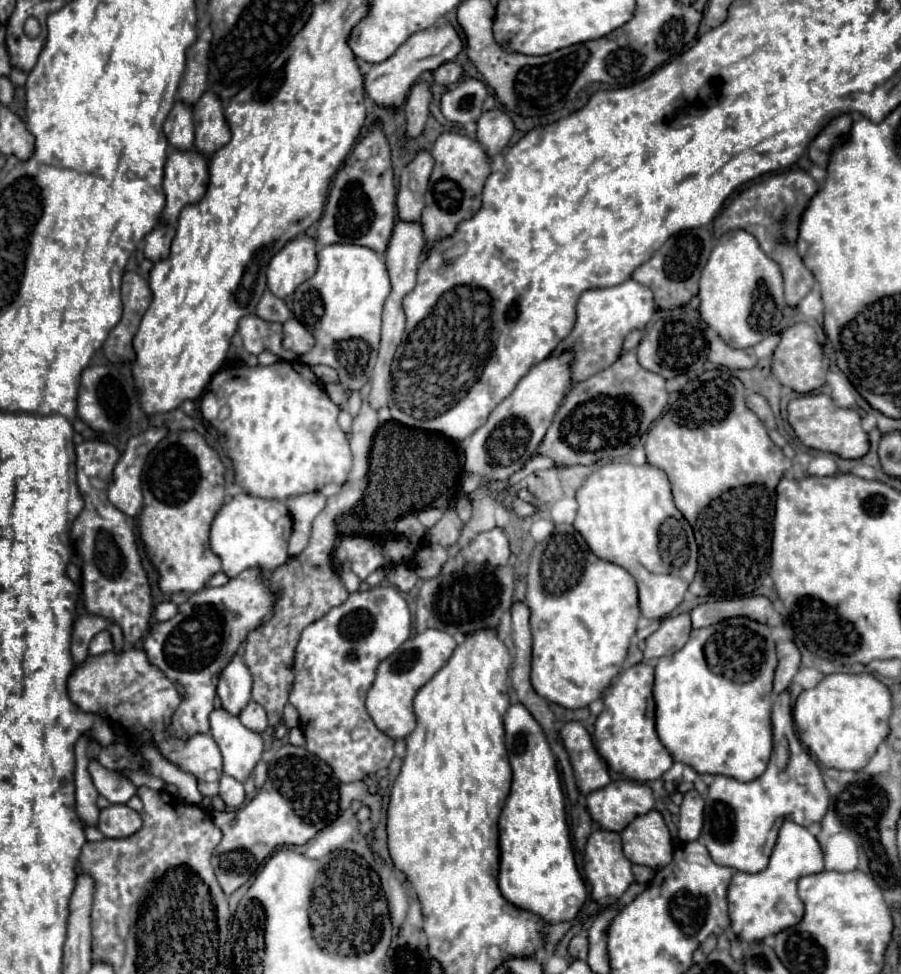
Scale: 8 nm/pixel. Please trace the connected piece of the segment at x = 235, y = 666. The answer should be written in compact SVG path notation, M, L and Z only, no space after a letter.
M238 651L220 673L218 697L222 701L222 707L232 715L238 715L250 701L250 689L252 689L250 669L246 669L242 653Z

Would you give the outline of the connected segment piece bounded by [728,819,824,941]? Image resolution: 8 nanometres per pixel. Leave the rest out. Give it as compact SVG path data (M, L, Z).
M786 819L780 827L778 841L776 841L776 847L772 851L768 867L760 873L736 871L732 881L730 881L730 887L728 887L728 913L730 913L730 921L732 921L732 925L730 925L732 933L738 939L744 939L744 941L760 941L768 935L774 935L782 929L788 929L788 927L796 925L804 915L804 905L802 905L802 901L796 893L796 883L802 875L812 875L812 873L820 873L820 871L824 871L824 857L822 857L820 843L816 841L816 837L806 827Z

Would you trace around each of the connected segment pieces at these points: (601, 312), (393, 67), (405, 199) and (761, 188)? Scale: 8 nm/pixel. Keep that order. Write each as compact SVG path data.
M628 279L614 287L588 289L582 293L580 303L576 307L578 319L576 319L574 331L570 333L568 339L564 339L556 347L554 353L560 353L560 351L572 347L576 353L576 361L574 361L574 369L572 369L574 381L584 381L586 377L612 365L622 349L624 337L634 329L646 329L654 311L656 311L654 295L650 293L650 289L646 289L646 285L642 285L634 279Z
M448 23L428 27L428 29L412 35L392 57L388 57L382 63L372 65L372 69L366 73L364 91L366 91L368 99L372 99L376 105L380 105L384 109L400 109L404 105L414 81L424 71L432 71L438 65L452 61L460 51L462 51L462 41Z
M422 149L418 155L402 169L400 189L398 189L398 217L406 221L418 221L424 209L424 193L434 167L434 157L430 151Z
M802 169L774 173L758 183L752 183L744 191L740 191L730 201L730 205L722 211L722 221L720 221L720 215L714 221L714 237L720 237L728 229L740 227L758 239L762 251L770 259L774 259L782 269L784 295L786 295L786 303L790 307L796 307L814 287L814 275L810 273L810 269L806 269L806 265L802 263L802 259L796 253L796 237L798 237L800 215L816 191L818 191L818 183L810 177L810 173L806 173Z

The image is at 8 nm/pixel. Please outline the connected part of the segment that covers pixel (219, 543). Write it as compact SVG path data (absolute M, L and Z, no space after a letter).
M238 493L222 505L210 527L210 549L222 559L222 571L238 577L246 569L270 573L288 561L288 539L292 533L292 517L284 501L270 501L248 493Z

